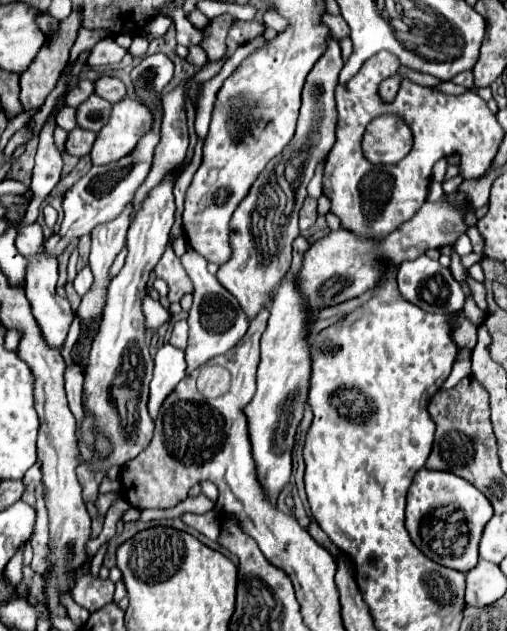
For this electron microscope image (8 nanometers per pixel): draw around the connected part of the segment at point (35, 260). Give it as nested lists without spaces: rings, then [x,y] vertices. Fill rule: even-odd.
[[[20,215],[20,221],[16,221],[16,229],[18,229],[18,235],[16,235],[16,249],[18,253],[22,253],[22,257],[28,261],[28,267],[26,267],[26,297],[30,299],[32,303],[32,311],[34,311],[34,317],[38,319],[38,325],[42,329],[42,335],[46,339],[46,343],[50,343],[50,347],[56,347],[60,349],[64,339],[66,339],[66,333],[68,333],[68,327],[74,319],[72,315],[72,309],[70,309],[70,303],[60,297],[56,293],[56,279],[58,279],[58,259],[46,251],[44,247],[44,233],[42,233],[42,225],[38,221],[34,223],[24,223],[22,221],[24,215]]]

